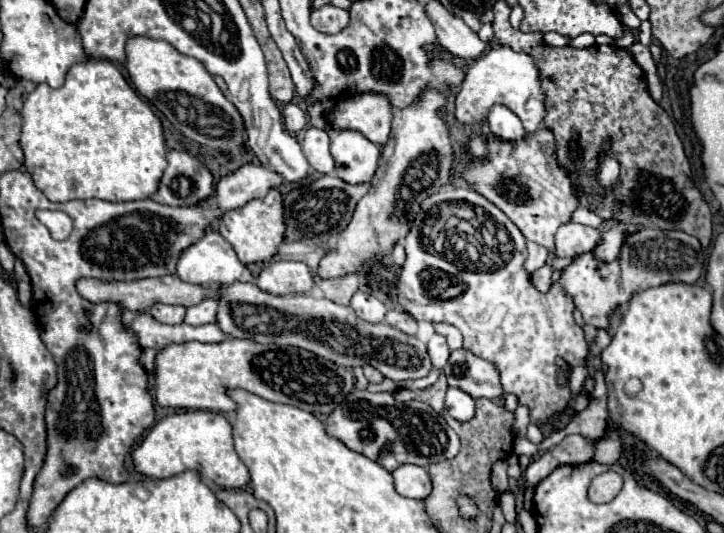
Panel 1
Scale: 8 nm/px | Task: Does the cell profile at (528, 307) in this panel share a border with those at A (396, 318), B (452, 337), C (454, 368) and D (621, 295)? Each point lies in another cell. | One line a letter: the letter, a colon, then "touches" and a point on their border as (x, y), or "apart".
A: touches (410, 314)
B: touches (453, 326)
C: touches (489, 362)
D: touches (567, 294)

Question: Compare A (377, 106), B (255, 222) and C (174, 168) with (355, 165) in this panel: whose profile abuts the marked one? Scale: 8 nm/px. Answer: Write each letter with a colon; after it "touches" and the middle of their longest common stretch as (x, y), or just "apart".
A: touches (361, 134)
B: apart
C: apart

